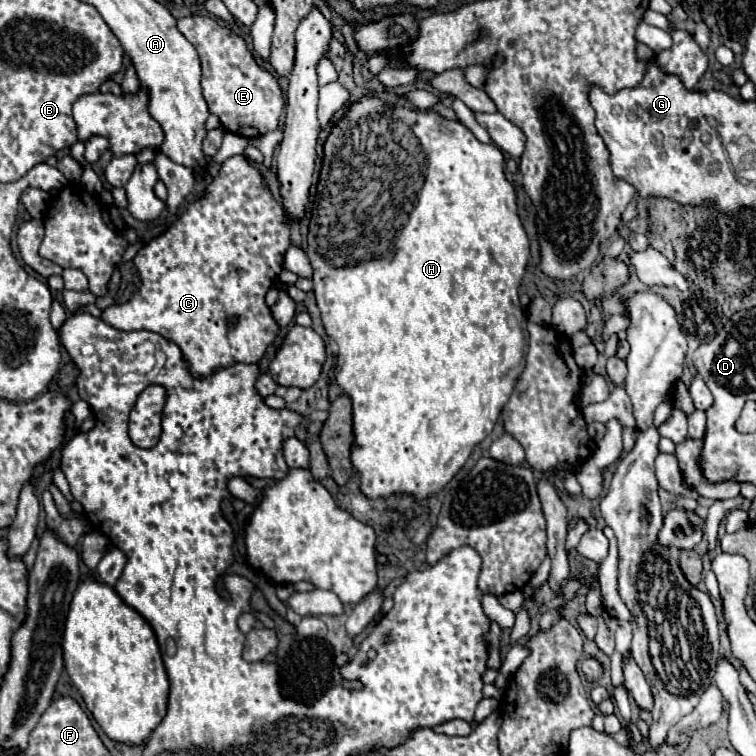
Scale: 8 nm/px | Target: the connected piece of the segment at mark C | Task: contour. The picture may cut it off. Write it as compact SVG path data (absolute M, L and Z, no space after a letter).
M238 154L238 156L232 156L228 158L218 174L214 176L214 180L206 186L204 194L198 196L194 202L188 204L188 208L184 210L184 214L174 220L164 234L156 236L154 240L150 240L146 246L142 246L138 250L138 254L134 256L134 264L140 272L140 280L142 280L142 286L138 290L138 294L126 302L126 304L120 304L120 306L110 306L106 310L102 310L102 320L106 324L110 324L112 328L118 328L118 330L152 330L156 334L162 334L164 338L176 342L184 354L184 358L188 360L190 364L190 370L194 376L206 376L210 374L212 370L216 368L224 368L224 366L230 366L230 364L236 364L236 362L246 362L246 364L254 364L254 362L260 362L262 356L266 354L268 346L274 344L274 340L278 338L280 334L280 326L276 324L276 320L272 318L272 312L270 308L266 306L264 298L266 298L266 292L274 286L274 282L278 280L280 272L282 272L282 262L284 262L284 252L290 248L292 240L290 240L290 224L284 220L284 208L274 200L266 180L262 178L260 170L256 166L250 164L250 160L244 156L244 154Z

